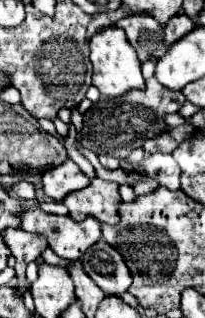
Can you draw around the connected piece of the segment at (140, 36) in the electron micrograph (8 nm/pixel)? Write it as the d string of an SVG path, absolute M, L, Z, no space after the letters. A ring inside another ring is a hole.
M127 16L125 20L119 20L115 26L123 28L127 32L129 44L135 48L137 58L141 62L145 60L159 60L167 52L167 44L163 42L165 30L153 16Z

